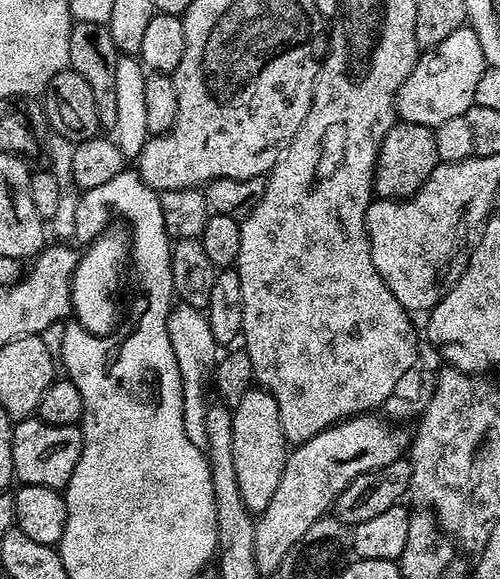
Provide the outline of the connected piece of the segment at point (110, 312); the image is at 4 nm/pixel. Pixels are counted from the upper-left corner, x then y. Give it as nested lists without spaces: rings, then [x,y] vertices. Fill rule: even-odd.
[[[114,222],[104,229],[90,244],[78,255],[75,274],[72,276],[72,315],[76,323],[80,325],[85,332],[92,336],[108,336],[112,333],[119,322],[119,312],[117,316],[117,292],[121,280],[121,264],[129,256],[131,248],[131,238],[124,225]]]

